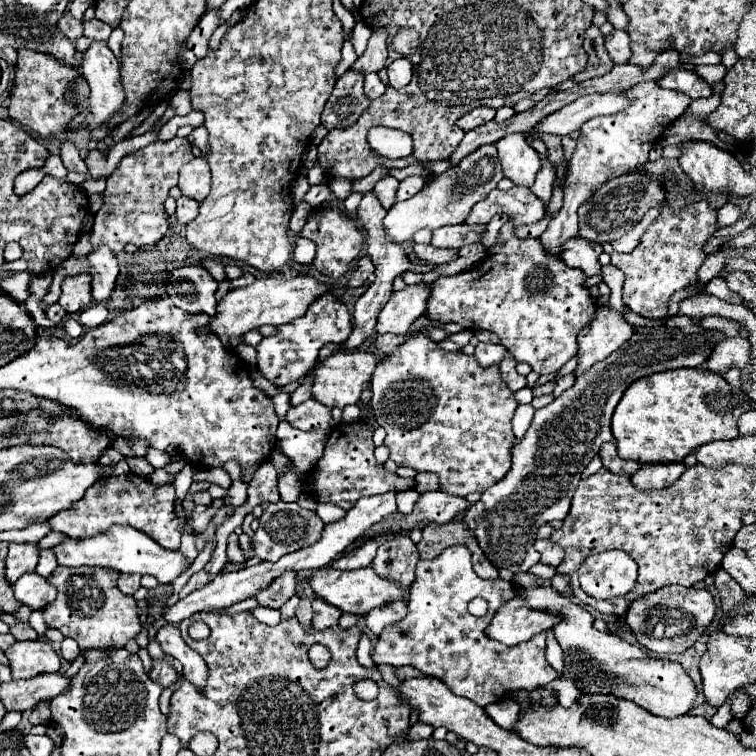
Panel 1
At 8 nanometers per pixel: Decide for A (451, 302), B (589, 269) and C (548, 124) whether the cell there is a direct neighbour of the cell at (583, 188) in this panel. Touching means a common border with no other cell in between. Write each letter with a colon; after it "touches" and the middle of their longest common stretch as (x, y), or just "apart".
A: touches (545, 250)
B: touches (565, 243)
C: touches (610, 114)

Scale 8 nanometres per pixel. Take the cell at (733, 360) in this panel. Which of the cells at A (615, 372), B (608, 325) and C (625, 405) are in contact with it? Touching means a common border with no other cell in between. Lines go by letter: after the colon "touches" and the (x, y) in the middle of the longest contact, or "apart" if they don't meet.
A: touches (708, 356)
B: apart
C: touches (711, 370)

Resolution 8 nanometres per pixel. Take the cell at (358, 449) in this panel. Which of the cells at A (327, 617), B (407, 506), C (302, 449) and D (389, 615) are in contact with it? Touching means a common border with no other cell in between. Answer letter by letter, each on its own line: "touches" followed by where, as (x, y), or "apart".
A: apart
B: touches (405, 490)
C: touches (322, 452)
D: apart

